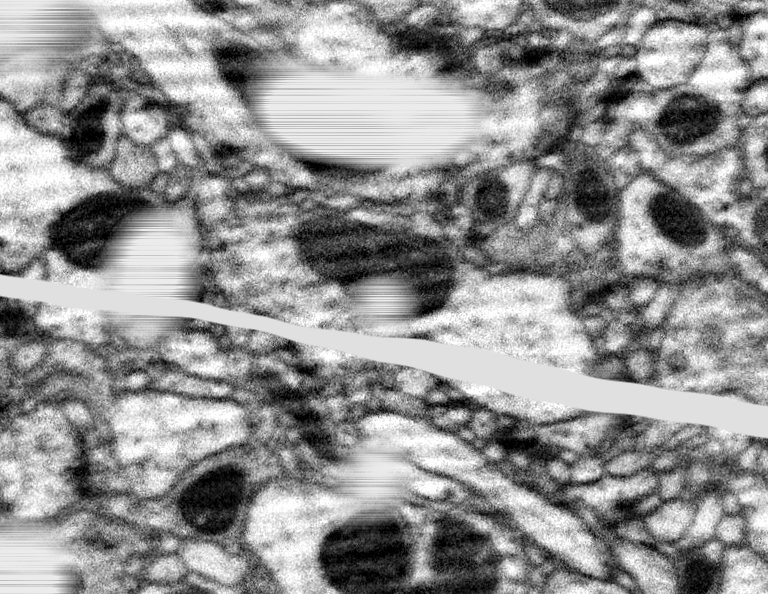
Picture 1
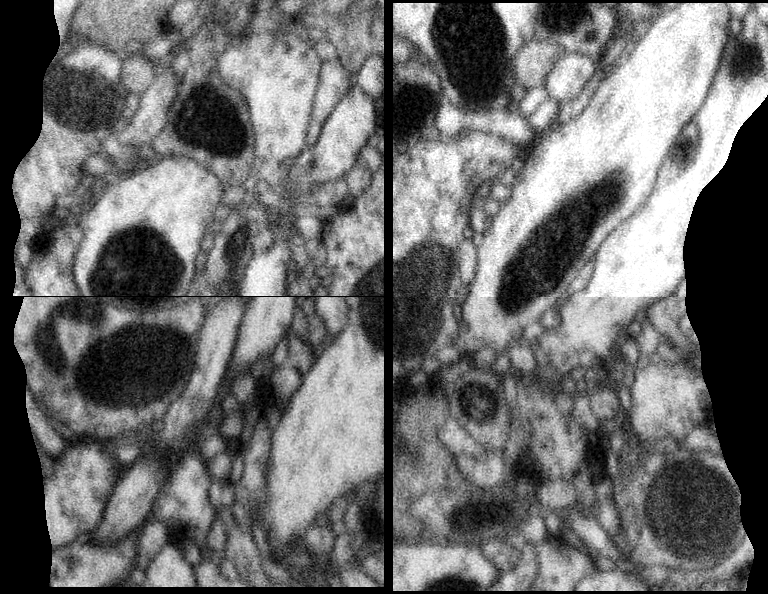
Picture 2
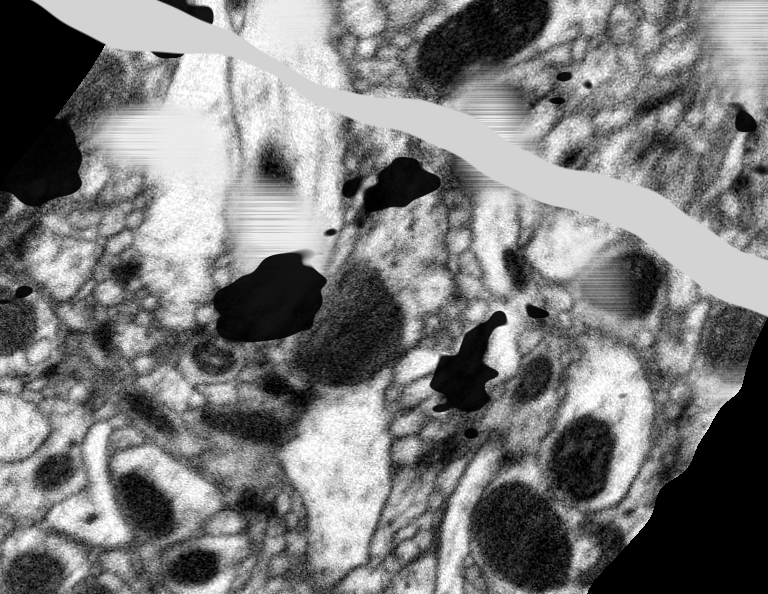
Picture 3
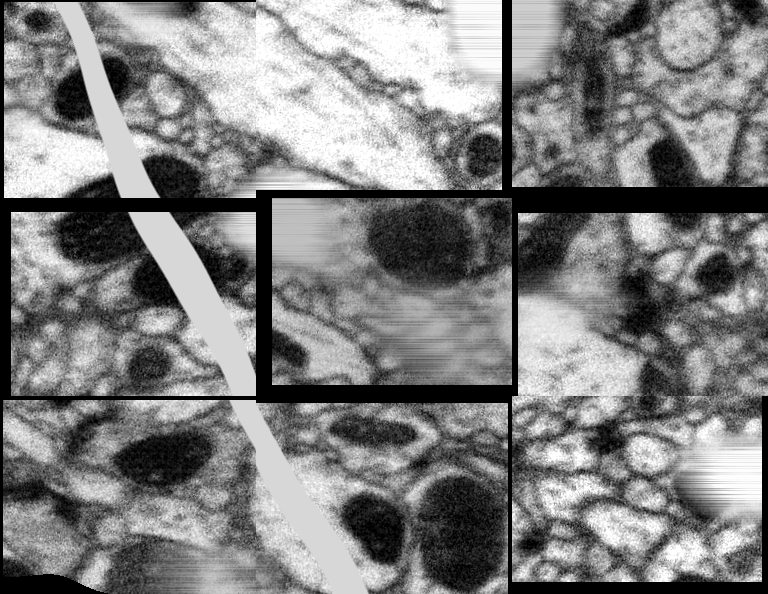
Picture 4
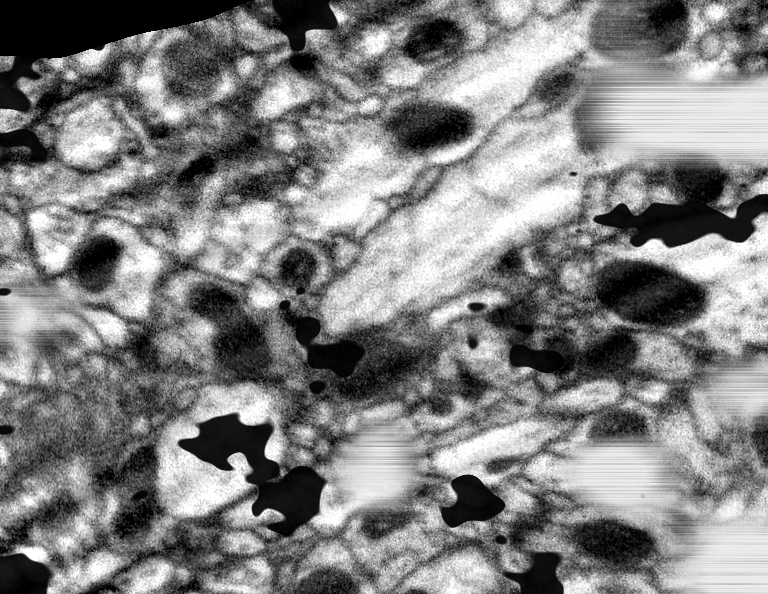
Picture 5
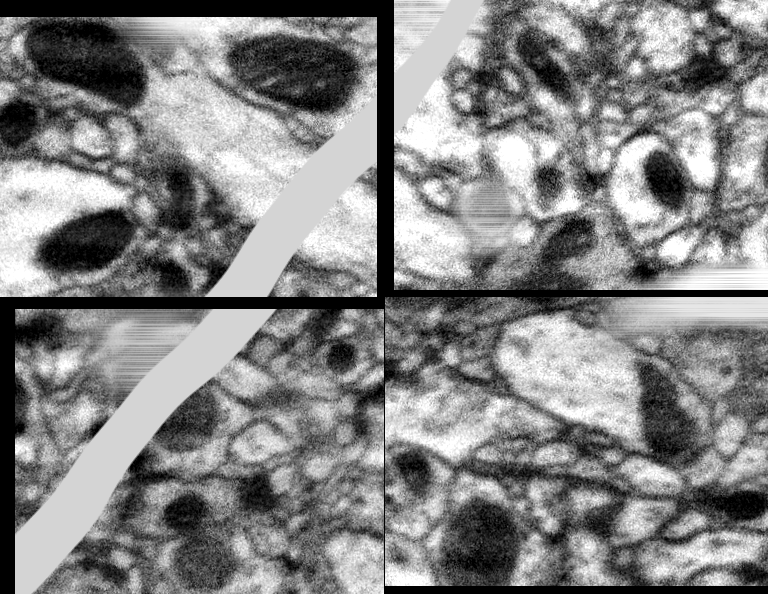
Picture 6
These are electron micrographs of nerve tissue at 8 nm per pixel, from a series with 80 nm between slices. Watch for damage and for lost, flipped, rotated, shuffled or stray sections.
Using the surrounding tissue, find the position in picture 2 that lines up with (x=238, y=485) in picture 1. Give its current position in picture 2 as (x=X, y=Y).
(x=221, y=149)

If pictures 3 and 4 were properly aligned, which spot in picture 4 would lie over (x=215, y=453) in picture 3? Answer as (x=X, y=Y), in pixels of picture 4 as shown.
(x=596, y=236)

